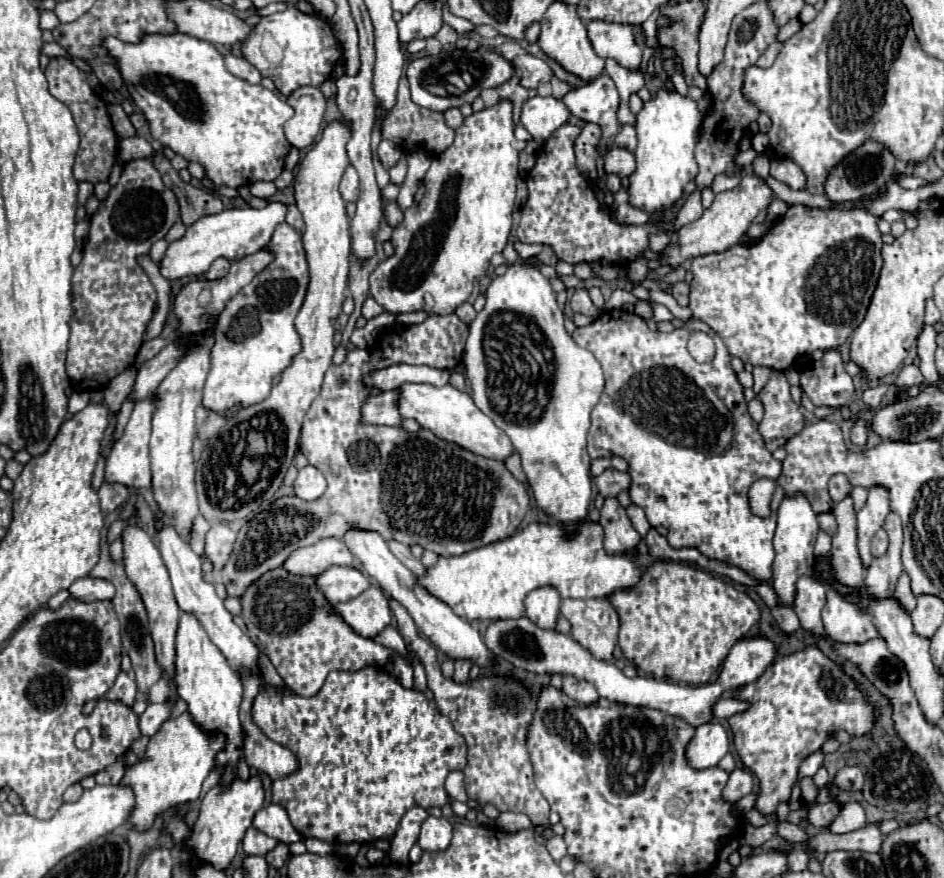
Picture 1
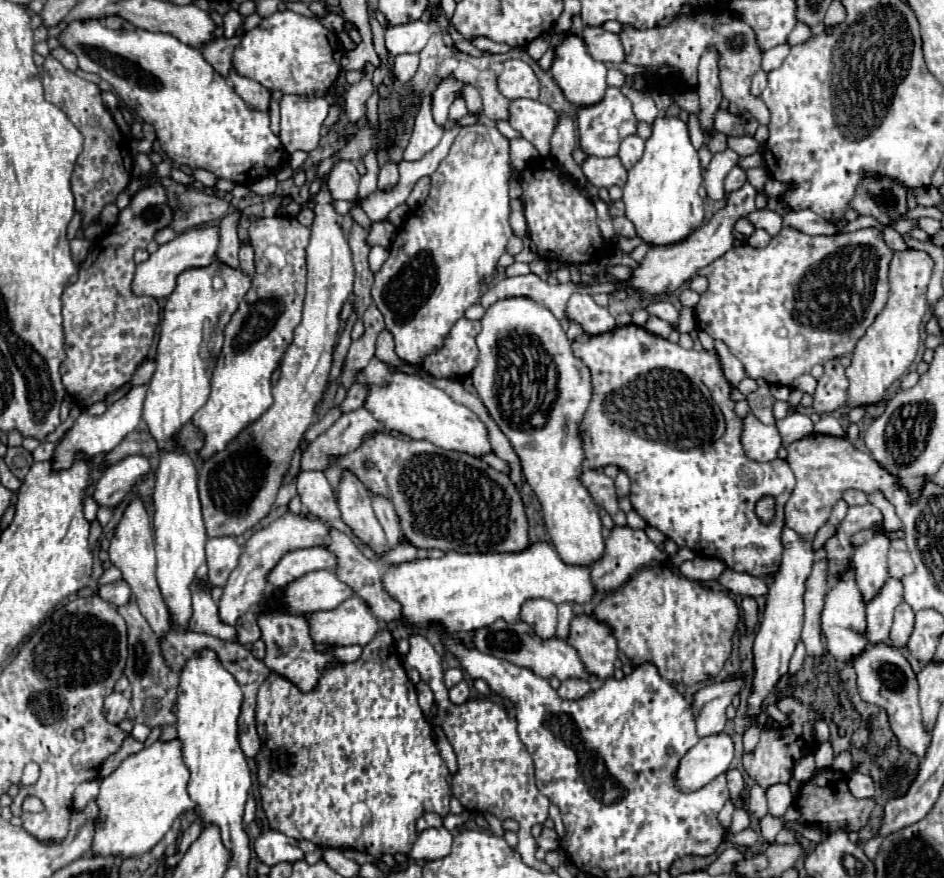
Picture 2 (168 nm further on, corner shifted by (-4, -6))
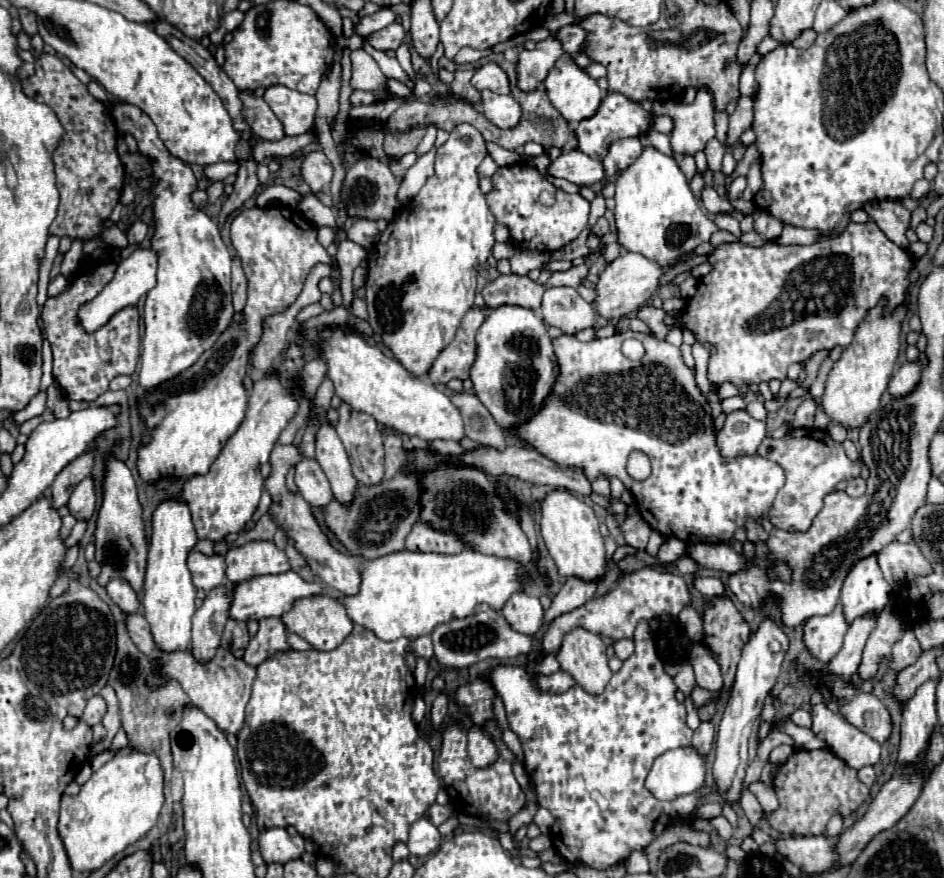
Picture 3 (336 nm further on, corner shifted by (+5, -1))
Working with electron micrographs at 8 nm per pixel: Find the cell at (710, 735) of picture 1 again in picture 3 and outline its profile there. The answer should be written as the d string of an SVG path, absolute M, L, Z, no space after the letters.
M680 747L662 753L646 781L644 787L660 801L674 801L680 795L694 793L704 783L704 763L706 759L696 753L694 747Z

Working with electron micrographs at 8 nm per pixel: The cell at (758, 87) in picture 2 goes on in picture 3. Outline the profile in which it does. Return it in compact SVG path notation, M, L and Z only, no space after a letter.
M740 97L736 111L730 115L730 127L728 127L728 133L726 133L726 145L728 147L732 147L740 139L740 135L746 129L750 129L752 117L754 117L752 97Z

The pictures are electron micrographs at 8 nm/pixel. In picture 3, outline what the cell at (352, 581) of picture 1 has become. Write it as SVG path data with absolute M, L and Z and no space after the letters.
M288 571L280 575L264 575L264 577L252 577L248 581L240 581L232 585L232 603L228 609L228 615L238 621L250 621L250 619L266 619L266 617L282 617L286 611L292 609L294 601L300 597L312 597L322 593L320 581L304 581L298 573Z

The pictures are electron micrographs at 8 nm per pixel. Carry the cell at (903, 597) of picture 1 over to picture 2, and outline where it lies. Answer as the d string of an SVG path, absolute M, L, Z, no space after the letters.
M901 602L895 610L895 620L891 628L891 642L895 646L905 646L911 632L913 632L913 622L915 622L915 612L907 602Z

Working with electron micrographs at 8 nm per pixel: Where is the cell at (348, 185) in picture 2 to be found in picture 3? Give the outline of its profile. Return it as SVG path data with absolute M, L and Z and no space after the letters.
M322 151L308 153L302 161L302 179L312 187L314 193L322 191L324 185L332 179L332 165Z

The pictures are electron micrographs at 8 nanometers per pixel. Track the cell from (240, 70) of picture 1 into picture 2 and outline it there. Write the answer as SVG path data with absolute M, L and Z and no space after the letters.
M235 70L229 72L229 82L233 84L233 88L237 90L237 94L251 106L257 110L267 110L269 108L269 90L265 86L261 86L259 82L239 76Z

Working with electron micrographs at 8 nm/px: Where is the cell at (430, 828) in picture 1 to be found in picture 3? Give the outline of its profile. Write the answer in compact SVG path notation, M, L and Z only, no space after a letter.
M422 817L410 827L410 839L406 845L412 855L426 857L434 853L440 847L440 843L442 843L442 835L438 833L438 829L426 817Z

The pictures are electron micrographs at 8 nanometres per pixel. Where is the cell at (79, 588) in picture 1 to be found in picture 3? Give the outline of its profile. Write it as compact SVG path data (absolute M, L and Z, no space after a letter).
M112 579L108 585L108 595L114 599L114 603L124 611L124 613L136 613L140 607L138 593L128 585L124 579Z

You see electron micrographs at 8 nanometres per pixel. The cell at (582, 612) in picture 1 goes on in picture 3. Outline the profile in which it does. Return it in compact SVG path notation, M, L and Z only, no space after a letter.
M586 629L566 633L556 659L560 667L592 695L600 695L612 677L602 637Z

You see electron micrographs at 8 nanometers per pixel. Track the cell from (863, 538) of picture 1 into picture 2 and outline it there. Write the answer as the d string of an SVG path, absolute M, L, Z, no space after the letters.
M875 524L873 538L869 538L865 544L857 546L853 552L855 562L855 580L863 594L863 600L869 602L885 584L889 572L887 572L887 550L889 550L889 538L885 532L879 530L881 524Z

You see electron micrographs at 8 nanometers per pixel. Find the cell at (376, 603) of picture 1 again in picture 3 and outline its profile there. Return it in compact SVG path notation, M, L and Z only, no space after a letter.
M304 597L304 601L296 601L296 605L280 617L288 631L306 639L316 651L332 651L336 649L352 631L352 621L348 619L344 605L332 597Z

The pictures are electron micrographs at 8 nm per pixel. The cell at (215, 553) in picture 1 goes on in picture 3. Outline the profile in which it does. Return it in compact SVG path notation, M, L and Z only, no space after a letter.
M202 553L188 555L188 569L192 573L192 583L196 589L204 589L206 593L226 583L226 565L222 555L206 557Z

